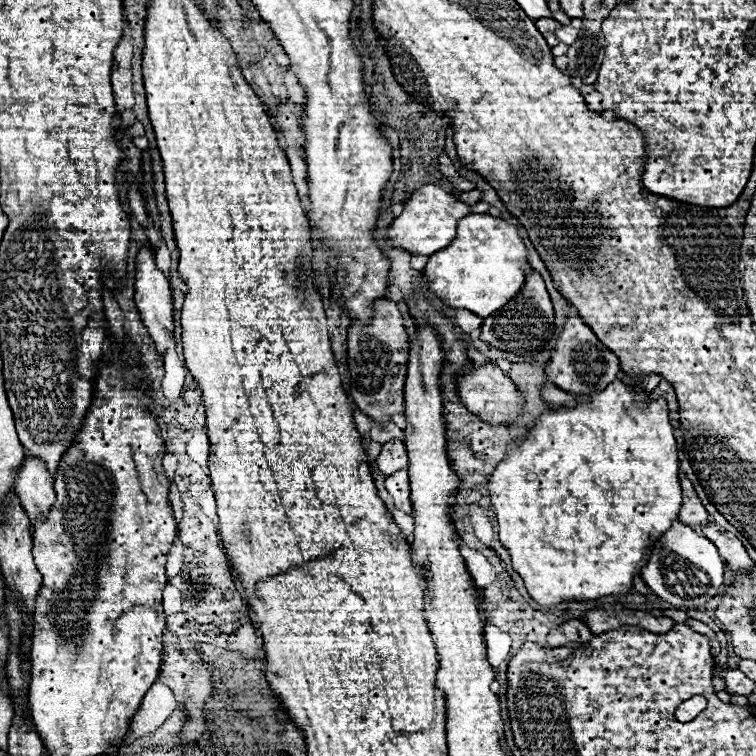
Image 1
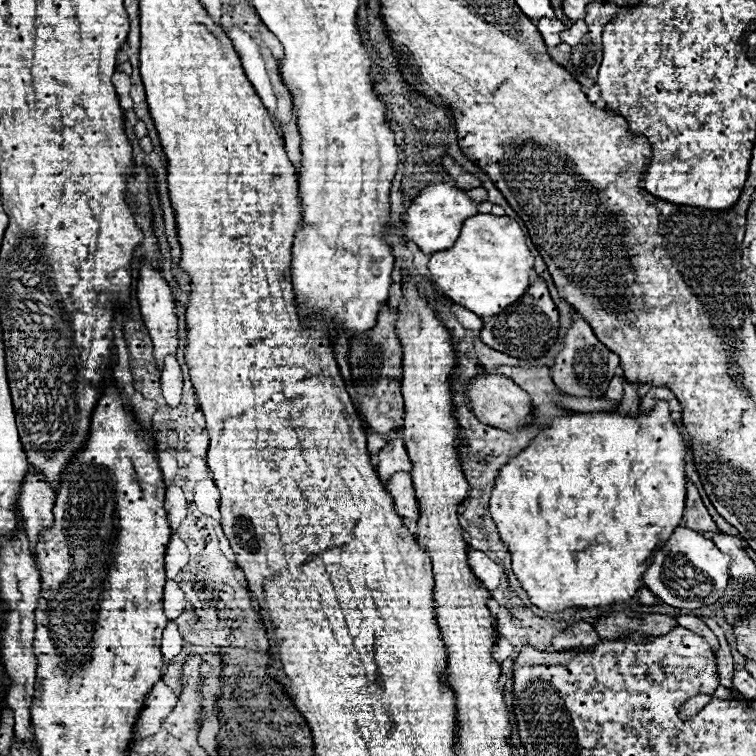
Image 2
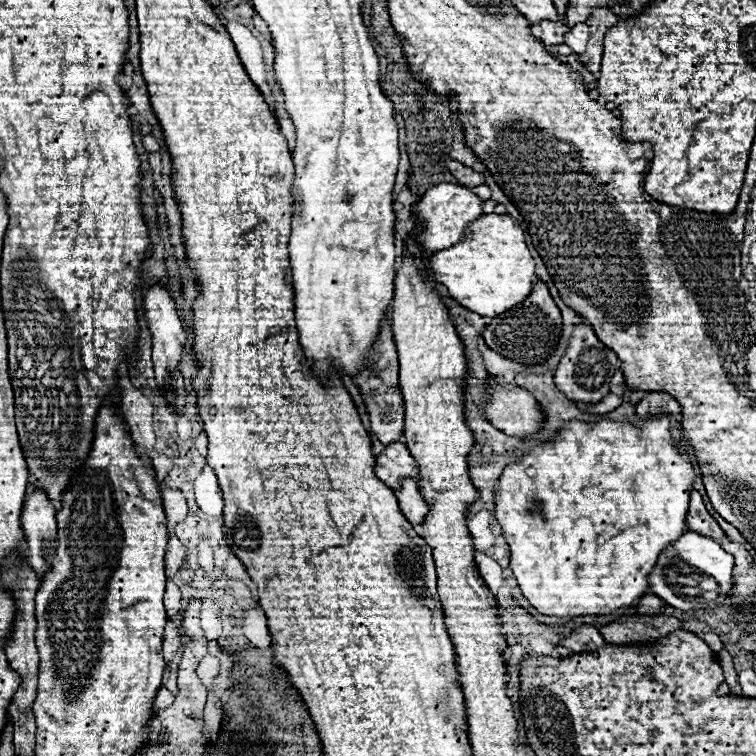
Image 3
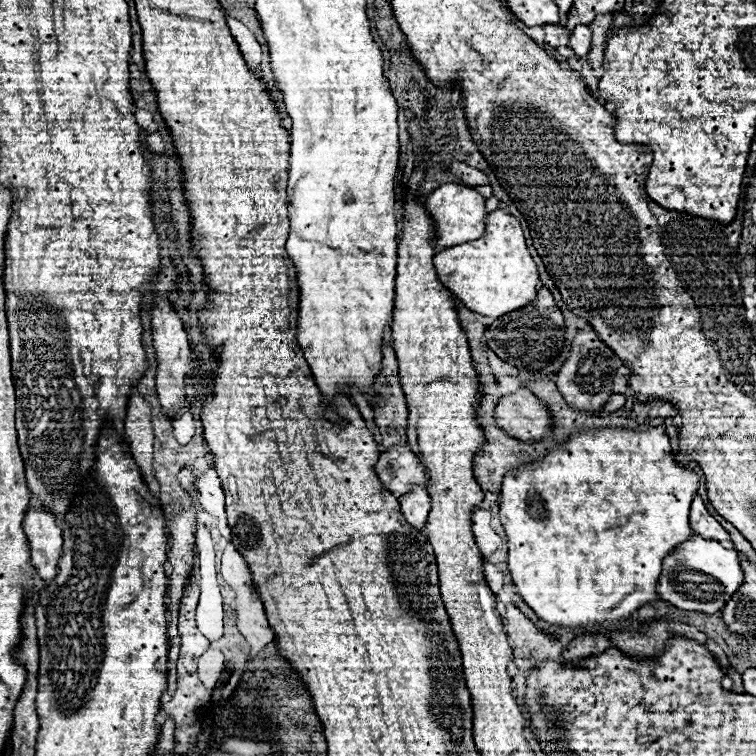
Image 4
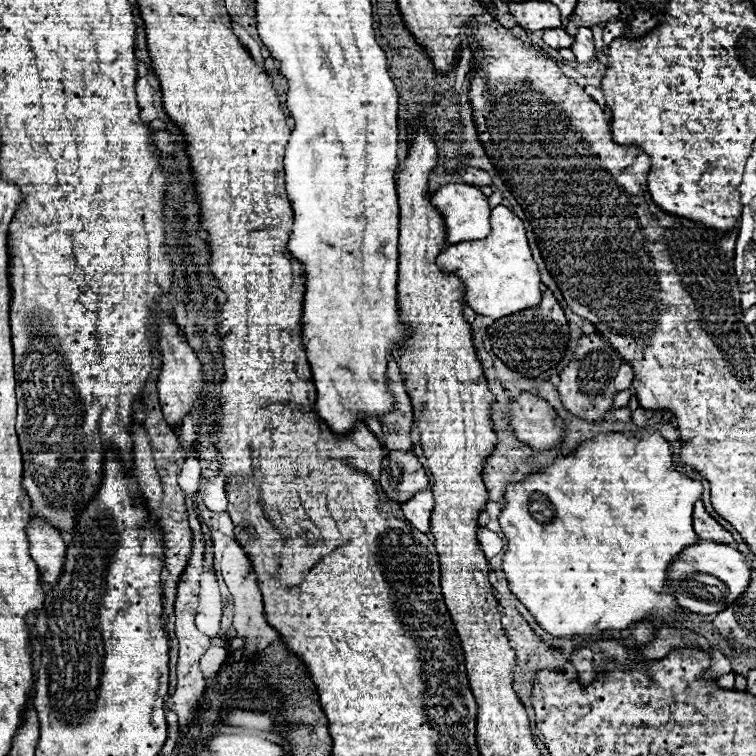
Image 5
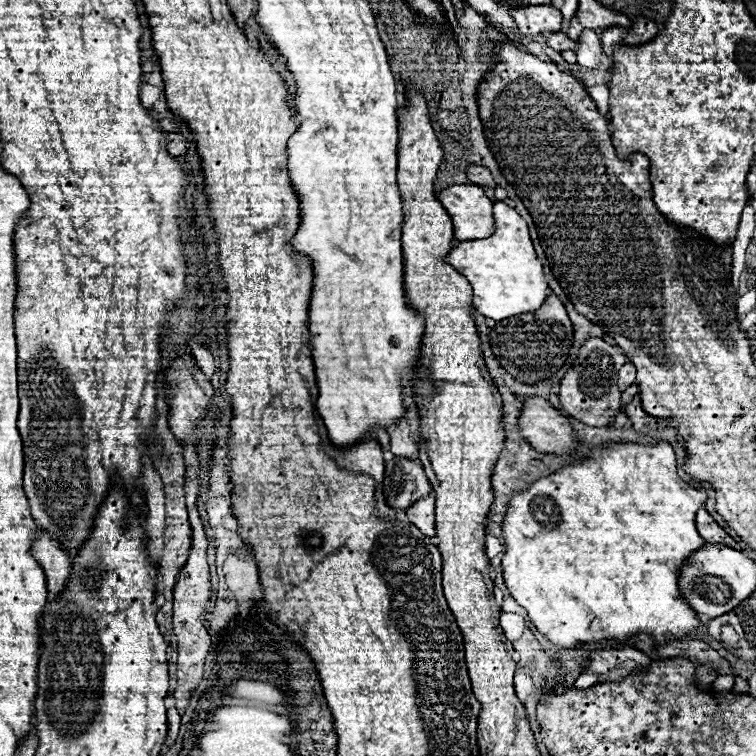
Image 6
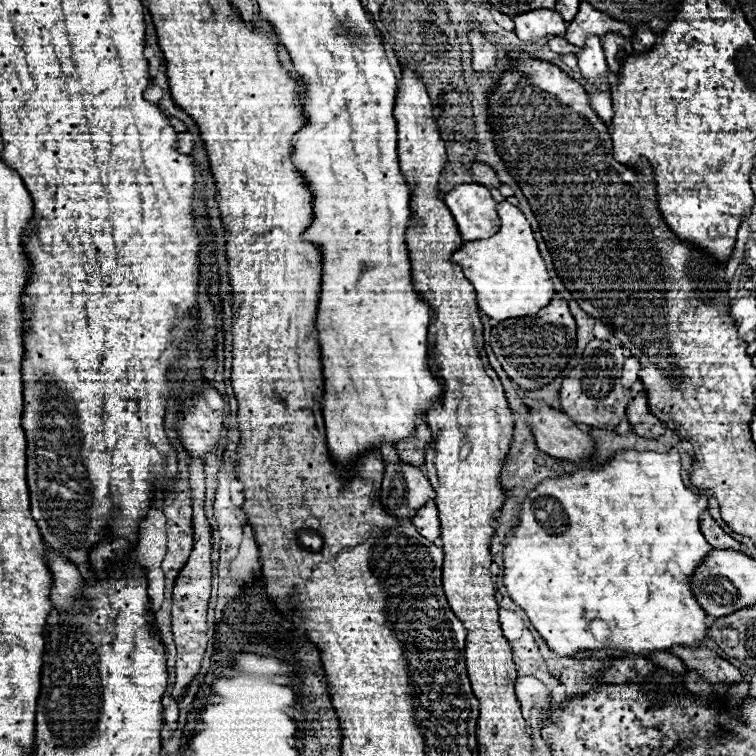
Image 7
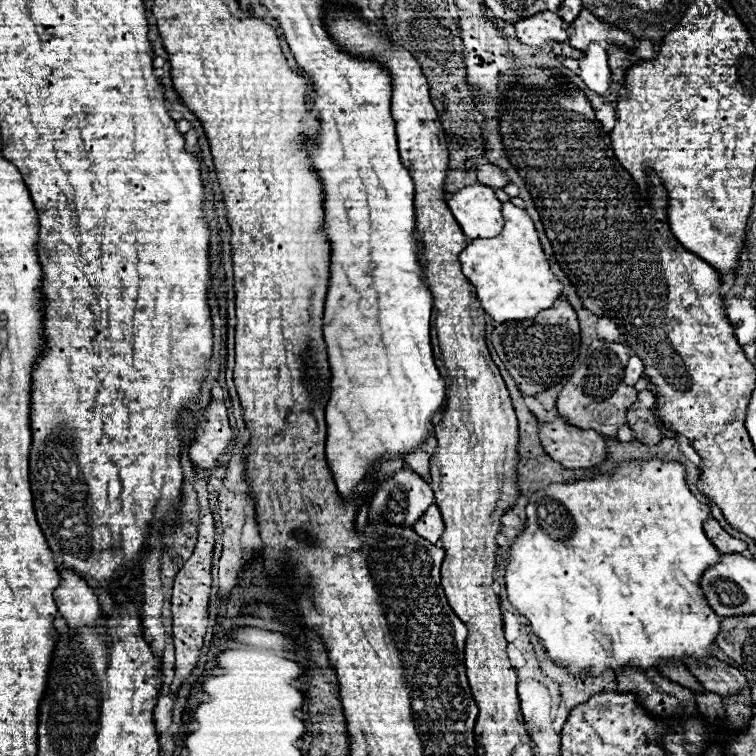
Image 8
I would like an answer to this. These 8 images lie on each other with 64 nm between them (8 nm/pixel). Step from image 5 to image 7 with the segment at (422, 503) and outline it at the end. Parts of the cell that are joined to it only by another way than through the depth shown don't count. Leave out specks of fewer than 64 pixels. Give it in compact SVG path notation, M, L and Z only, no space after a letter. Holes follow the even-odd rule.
M430 500L424 508L420 508L420 512L412 518L412 524L424 538L432 542L440 536L440 520L438 520L438 510L434 500Z

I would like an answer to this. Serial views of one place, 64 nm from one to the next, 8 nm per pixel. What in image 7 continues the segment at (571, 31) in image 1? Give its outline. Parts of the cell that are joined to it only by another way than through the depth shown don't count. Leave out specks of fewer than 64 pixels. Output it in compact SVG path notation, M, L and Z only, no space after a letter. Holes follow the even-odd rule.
M590 36L586 40L586 46L578 54L578 68L590 84L594 84L596 88L598 88L598 84L602 84L602 80L608 72L608 66L606 66L606 56L604 56L600 38Z

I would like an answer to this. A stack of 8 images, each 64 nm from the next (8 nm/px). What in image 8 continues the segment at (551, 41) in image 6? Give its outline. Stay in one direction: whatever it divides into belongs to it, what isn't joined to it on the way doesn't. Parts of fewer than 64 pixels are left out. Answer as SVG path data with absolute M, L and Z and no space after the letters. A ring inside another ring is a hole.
M552 42L552 50L556 56L562 56L562 58L576 58L576 60L584 58L584 52L572 48L568 42Z

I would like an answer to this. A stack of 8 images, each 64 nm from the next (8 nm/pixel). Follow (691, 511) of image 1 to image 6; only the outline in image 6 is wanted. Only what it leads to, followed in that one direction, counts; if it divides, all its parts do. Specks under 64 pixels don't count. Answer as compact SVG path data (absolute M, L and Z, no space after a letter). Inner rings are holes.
M702 506L696 514L696 526L700 536L708 542L708 544L728 544L730 548L738 548L738 544L716 524L716 520L706 512L706 508Z

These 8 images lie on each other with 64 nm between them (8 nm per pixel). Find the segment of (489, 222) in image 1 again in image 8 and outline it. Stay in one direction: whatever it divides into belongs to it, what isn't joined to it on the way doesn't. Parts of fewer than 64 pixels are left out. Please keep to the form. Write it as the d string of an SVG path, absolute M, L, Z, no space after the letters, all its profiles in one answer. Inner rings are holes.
M506 202L502 204L502 214L506 224L500 236L474 240L460 254L462 272L476 286L482 308L492 316L492 320L532 320L560 298L564 286L550 270L536 226L528 212Z

